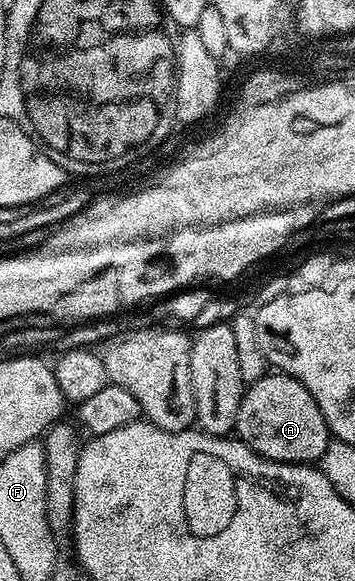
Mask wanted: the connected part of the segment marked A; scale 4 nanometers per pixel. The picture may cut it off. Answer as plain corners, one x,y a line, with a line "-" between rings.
269,371
263,377
258,377
254,382
245,386
240,403
240,411
236,411
234,433
237,440
248,446
254,453
267,457
270,461
289,461
291,463
318,463
323,460
327,442
330,437
326,428
326,420
308,387
300,383
289,373

